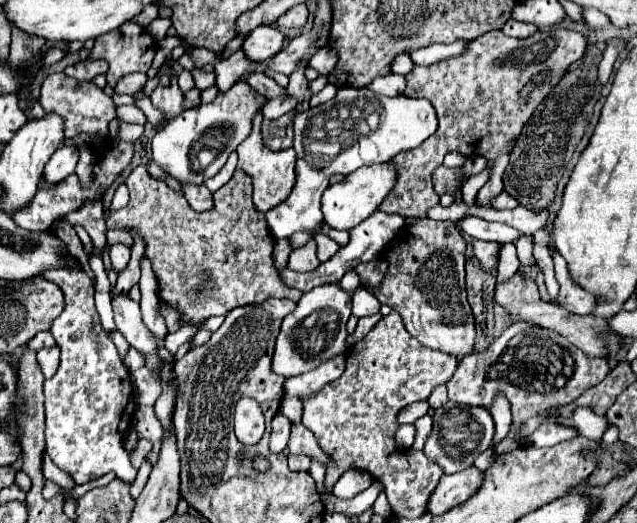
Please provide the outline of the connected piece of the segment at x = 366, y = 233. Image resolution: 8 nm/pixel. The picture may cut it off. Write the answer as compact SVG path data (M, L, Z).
M376 210L372 216L368 216L368 220L364 220L364 222L358 224L356 228L352 228L352 230L350 230L350 242L348 242L346 246L342 246L330 260L322 262L314 272L298 274L298 272L292 272L292 270L286 268L286 270L280 272L280 278L282 278L288 286L300 288L302 292L308 292L308 290L312 290L312 288L316 288L316 286L320 286L320 284L340 282L340 278L342 278L348 270L356 268L360 262L370 262L370 260L374 260L374 258L386 248L386 244L388 244L402 228L404 228L404 216L400 216L400 214L388 214L388 212Z

